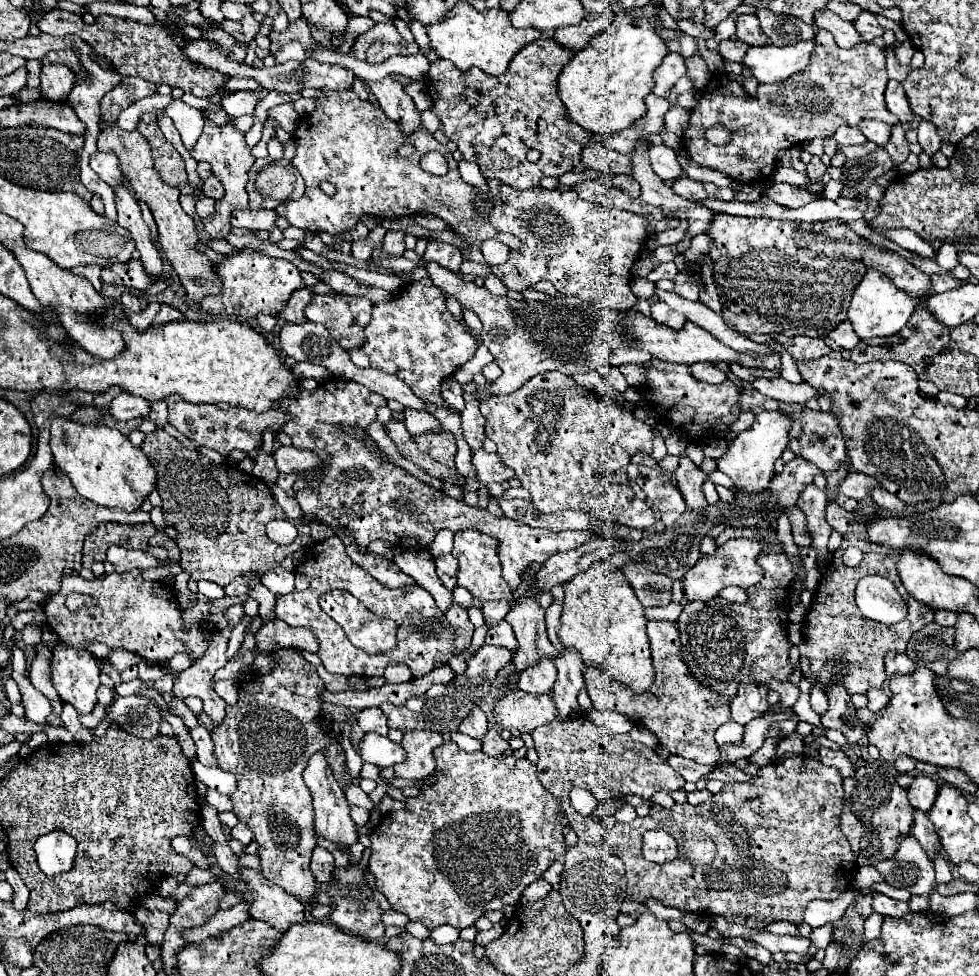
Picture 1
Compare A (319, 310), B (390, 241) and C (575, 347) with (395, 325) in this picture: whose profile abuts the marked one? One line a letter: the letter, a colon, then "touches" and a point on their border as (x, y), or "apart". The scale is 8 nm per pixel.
A: touches (366, 325)
B: apart
C: touches (436, 286)

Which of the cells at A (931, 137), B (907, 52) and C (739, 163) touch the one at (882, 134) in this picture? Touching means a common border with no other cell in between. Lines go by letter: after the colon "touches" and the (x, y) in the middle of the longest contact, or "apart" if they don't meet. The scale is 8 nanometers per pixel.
A: apart
B: apart
C: touches (875, 119)

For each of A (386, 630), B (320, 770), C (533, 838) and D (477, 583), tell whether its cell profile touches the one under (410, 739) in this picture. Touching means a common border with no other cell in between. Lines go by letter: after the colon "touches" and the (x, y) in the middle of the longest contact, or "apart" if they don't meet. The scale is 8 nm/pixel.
A: apart
B: apart
C: touches (433, 755)
D: apart

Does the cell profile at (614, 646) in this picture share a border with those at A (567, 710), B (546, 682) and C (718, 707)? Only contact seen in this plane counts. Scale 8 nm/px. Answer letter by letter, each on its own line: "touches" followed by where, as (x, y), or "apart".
A: touches (578, 652)
B: apart
C: touches (651, 659)

